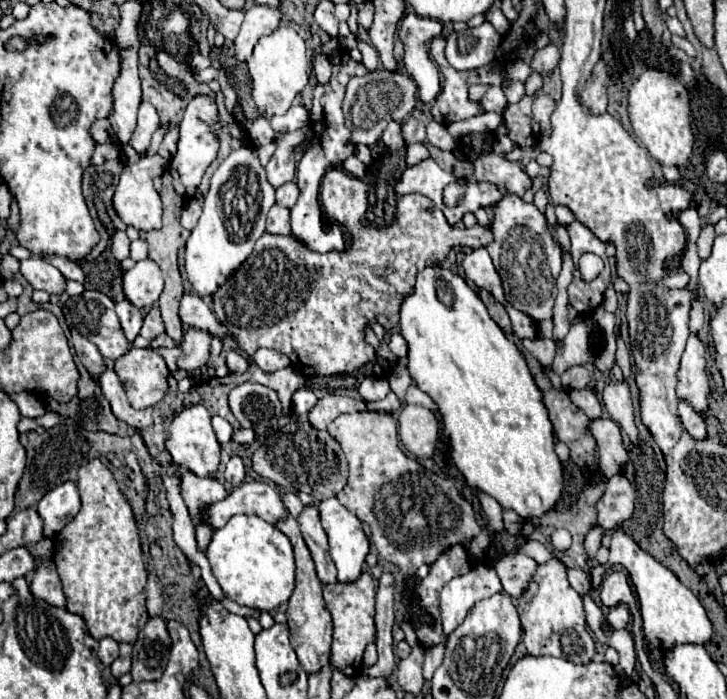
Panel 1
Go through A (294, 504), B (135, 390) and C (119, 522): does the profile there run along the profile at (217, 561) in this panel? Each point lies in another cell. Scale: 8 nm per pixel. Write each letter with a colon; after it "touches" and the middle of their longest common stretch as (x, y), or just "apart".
A: apart
B: apart
C: apart

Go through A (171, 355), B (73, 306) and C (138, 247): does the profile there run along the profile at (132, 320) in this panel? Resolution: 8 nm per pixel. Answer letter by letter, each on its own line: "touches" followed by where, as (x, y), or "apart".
A: apart
B: touches (120, 324)
C: apart

